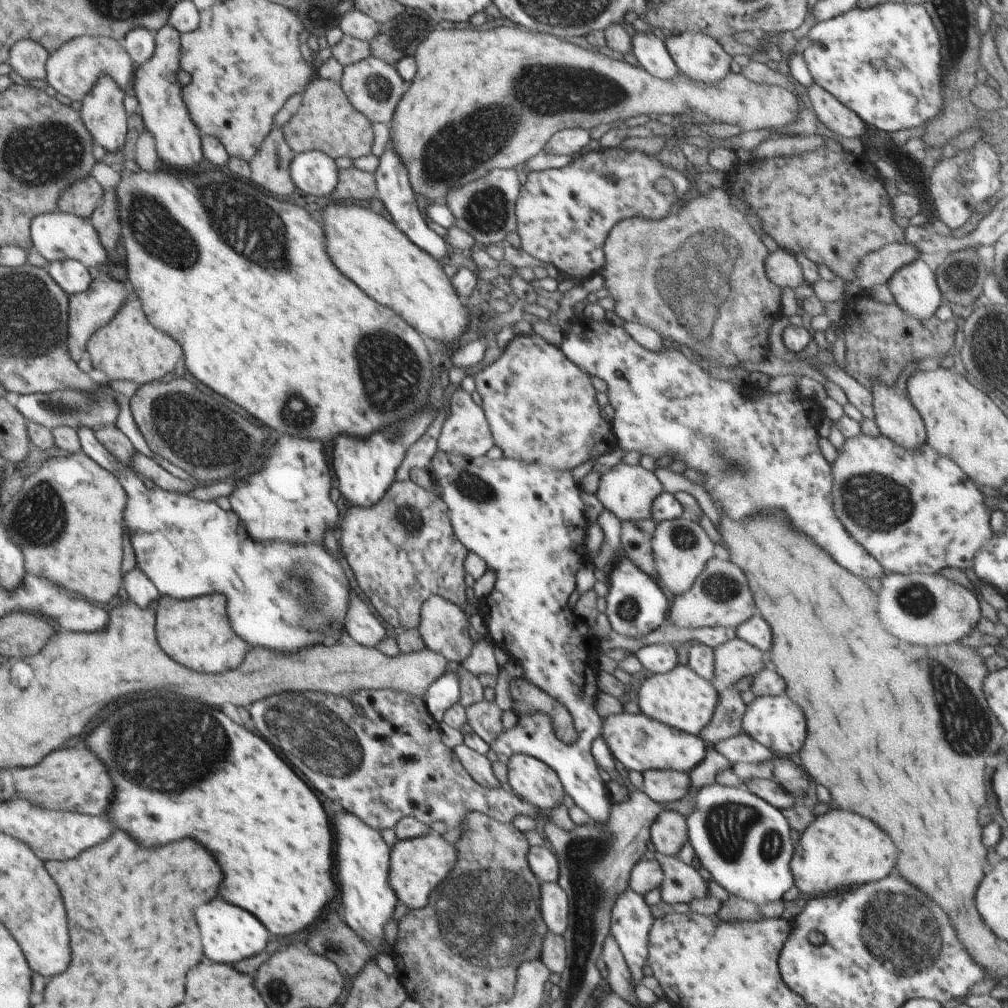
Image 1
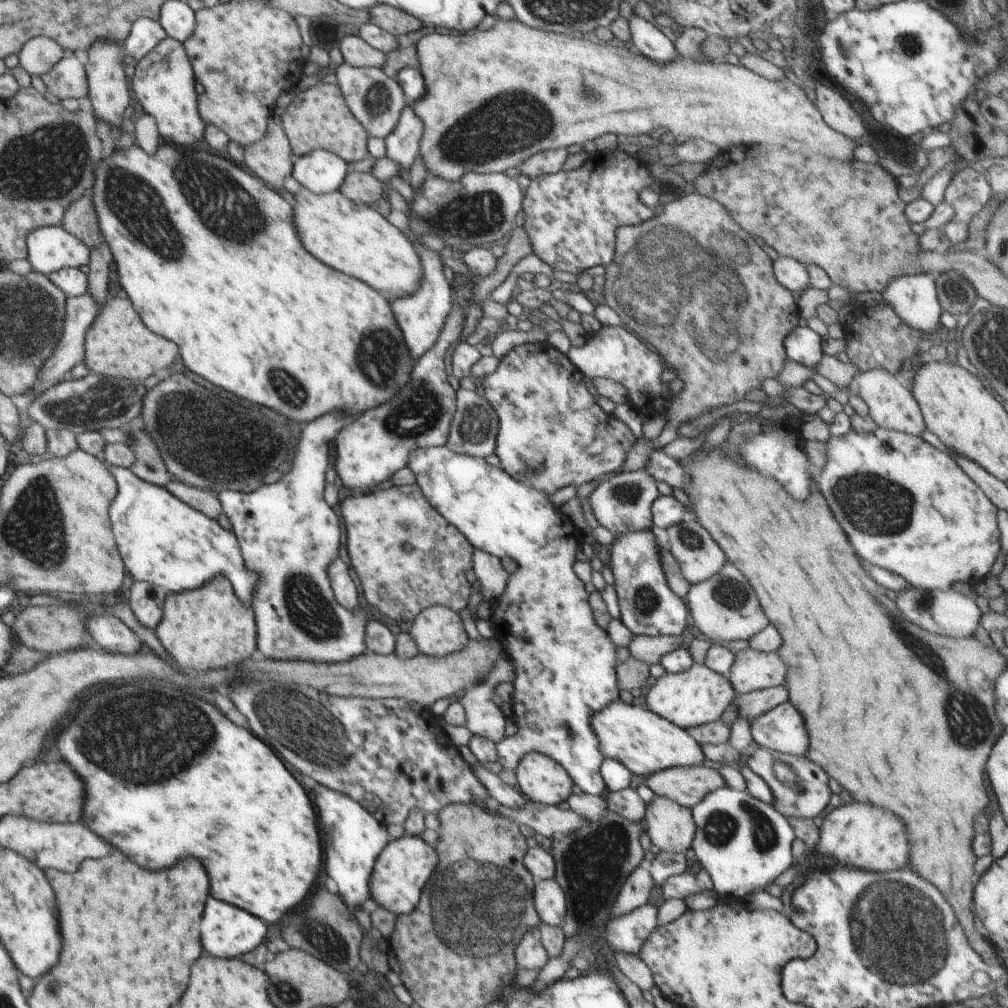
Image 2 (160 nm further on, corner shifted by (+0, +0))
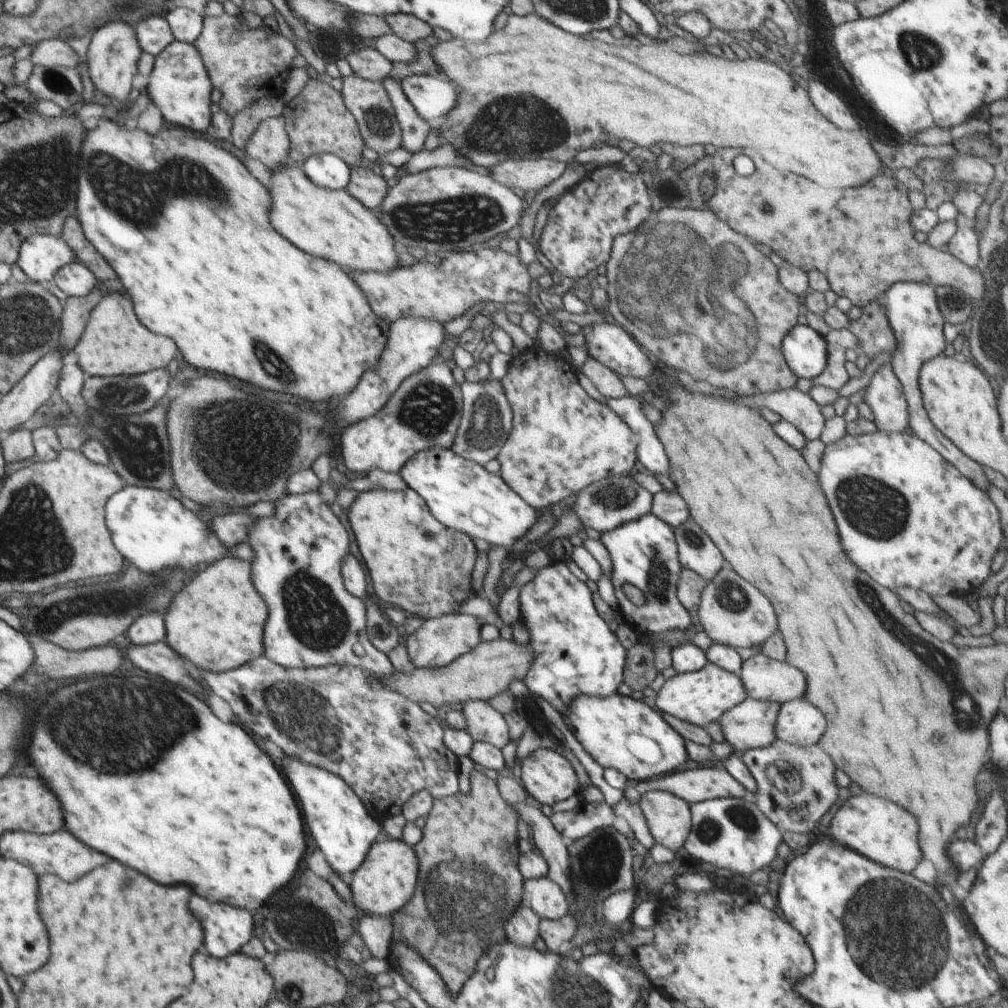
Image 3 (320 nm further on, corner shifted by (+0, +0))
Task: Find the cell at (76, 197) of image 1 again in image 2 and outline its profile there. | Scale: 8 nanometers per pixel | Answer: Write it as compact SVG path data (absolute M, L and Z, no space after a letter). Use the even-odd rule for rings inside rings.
M90 193L80 197L66 209L61 226L90 250L101 244L101 230Z

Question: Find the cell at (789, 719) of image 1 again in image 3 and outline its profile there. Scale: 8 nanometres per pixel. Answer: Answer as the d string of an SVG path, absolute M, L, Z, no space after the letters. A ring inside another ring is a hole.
M794 700L780 705L775 735L781 741L796 746L816 744L826 730L824 714L806 700Z

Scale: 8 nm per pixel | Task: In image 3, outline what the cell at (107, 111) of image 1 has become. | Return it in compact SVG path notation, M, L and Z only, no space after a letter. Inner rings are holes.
M110 19L94 32L87 52L87 63L96 88L109 96L106 102L111 101L118 106L122 102L125 106L135 77L138 76L138 60L142 51L135 26L124 19Z

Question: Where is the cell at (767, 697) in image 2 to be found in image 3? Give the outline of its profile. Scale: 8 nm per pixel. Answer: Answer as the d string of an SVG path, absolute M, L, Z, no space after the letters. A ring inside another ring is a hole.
M748 697L718 720L725 741L736 753L769 747L778 740L775 724L780 705Z

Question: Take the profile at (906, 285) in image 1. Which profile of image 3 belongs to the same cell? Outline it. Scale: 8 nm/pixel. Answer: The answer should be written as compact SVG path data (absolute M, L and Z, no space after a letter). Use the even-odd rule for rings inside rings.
M900 281L893 284L883 294L883 306L886 309L887 320L898 339L897 349L889 364L902 383L909 410L909 426L915 436L937 450L952 466L955 466L966 478L969 478L978 488L987 492L990 483L981 466L974 462L949 439L940 432L932 421L923 405L922 395L918 384L918 375L924 361L941 355L945 349L945 336L942 328L945 318L939 309L935 287L926 283L907 283Z

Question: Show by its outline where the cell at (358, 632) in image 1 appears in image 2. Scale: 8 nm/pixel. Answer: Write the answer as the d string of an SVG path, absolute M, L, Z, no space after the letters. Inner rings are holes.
M340 557L332 561L328 569L331 587L336 600L348 610L356 610L360 604L358 586L350 576L349 562Z

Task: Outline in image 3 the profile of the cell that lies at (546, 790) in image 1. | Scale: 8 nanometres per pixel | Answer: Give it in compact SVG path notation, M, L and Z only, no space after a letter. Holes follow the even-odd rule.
M544 747L523 758L520 766L520 776L524 782L527 795L532 795L540 804L554 806L558 801L565 801L572 795L579 794L578 776L572 764L560 752Z

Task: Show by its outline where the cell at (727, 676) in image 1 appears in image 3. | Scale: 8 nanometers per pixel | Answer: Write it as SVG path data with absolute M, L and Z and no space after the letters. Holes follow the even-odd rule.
M760 652L743 662L739 677L747 696L757 701L774 701L779 705L802 698L806 692L804 674Z

